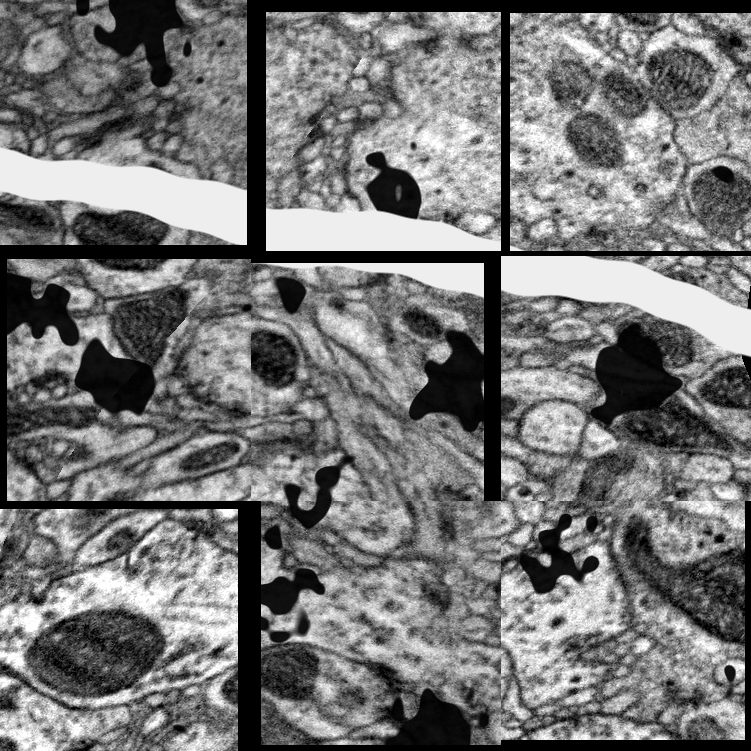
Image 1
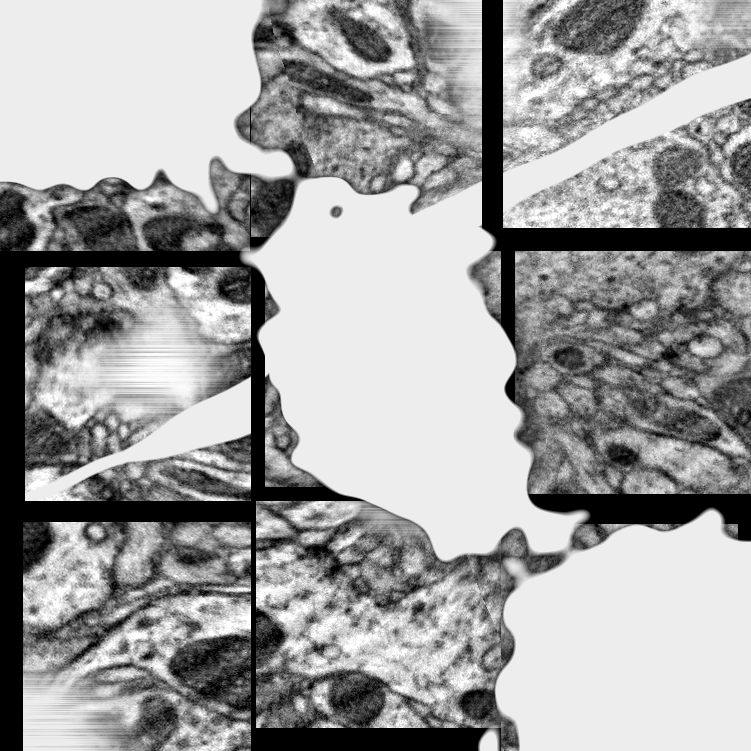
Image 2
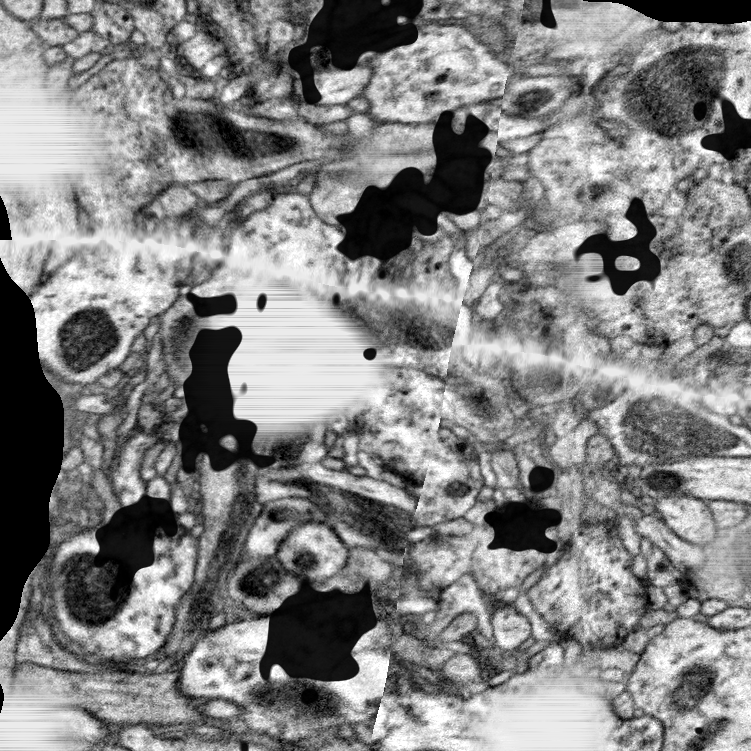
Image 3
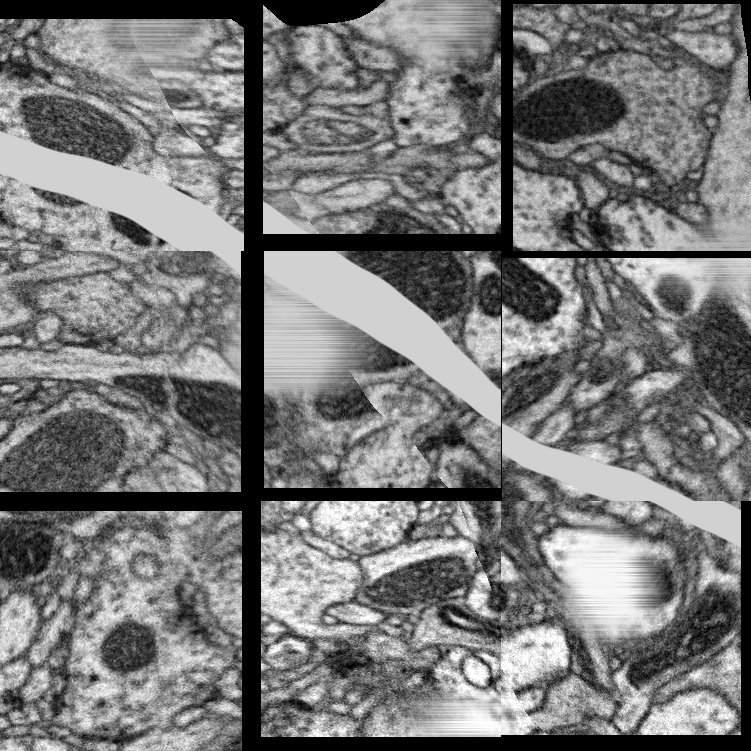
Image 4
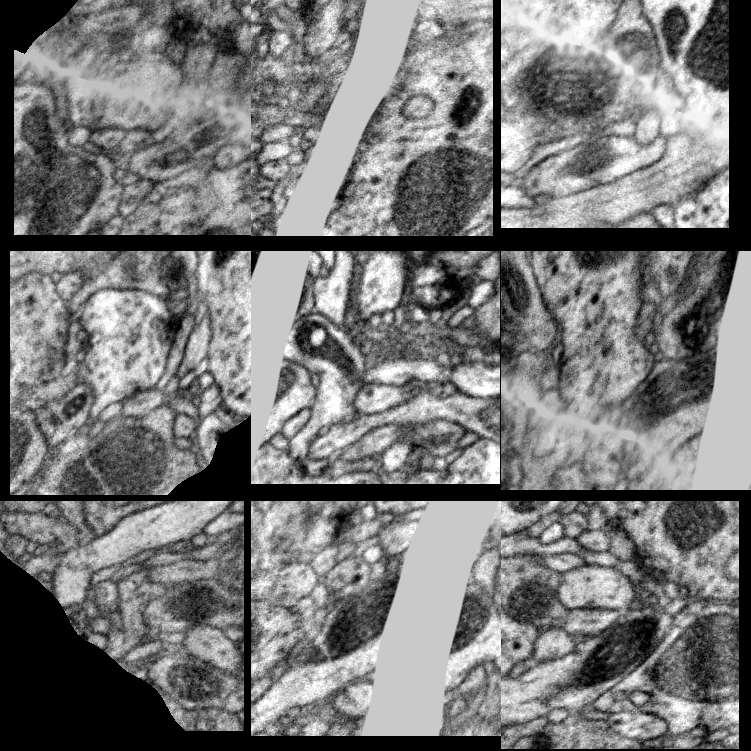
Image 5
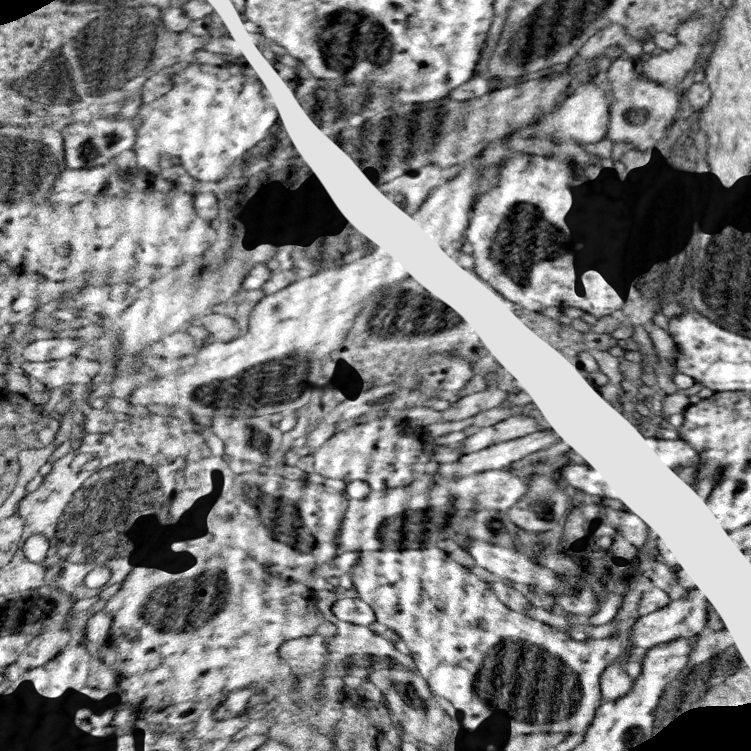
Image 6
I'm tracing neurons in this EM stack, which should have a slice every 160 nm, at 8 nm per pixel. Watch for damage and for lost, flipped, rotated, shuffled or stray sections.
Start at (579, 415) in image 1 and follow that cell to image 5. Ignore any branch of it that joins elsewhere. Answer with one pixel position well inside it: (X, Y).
(590, 585)

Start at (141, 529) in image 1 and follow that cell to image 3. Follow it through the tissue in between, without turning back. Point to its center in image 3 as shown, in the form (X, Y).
(312, 552)

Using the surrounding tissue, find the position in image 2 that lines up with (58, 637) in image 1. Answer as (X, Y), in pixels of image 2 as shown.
(209, 650)

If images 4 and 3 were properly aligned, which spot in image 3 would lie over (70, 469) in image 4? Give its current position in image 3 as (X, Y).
(654, 446)

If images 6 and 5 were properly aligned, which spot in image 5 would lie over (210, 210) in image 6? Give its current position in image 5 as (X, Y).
(66, 284)

